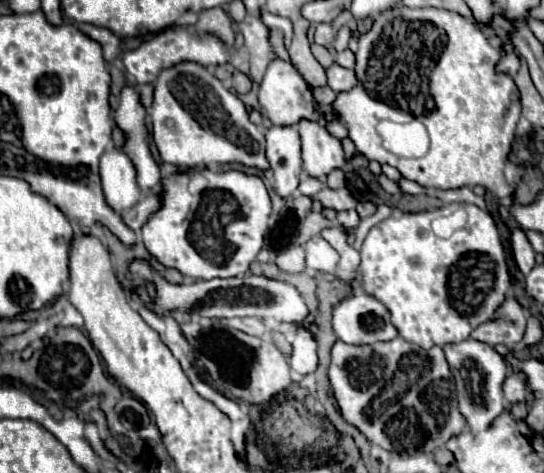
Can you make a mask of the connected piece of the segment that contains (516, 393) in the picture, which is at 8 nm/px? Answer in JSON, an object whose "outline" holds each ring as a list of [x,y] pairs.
{"outline":[[[512,370],[512,374],[506,378],[504,382],[504,398],[508,404],[516,404],[522,402],[526,398],[526,384],[524,384],[524,376],[518,370]]]}

